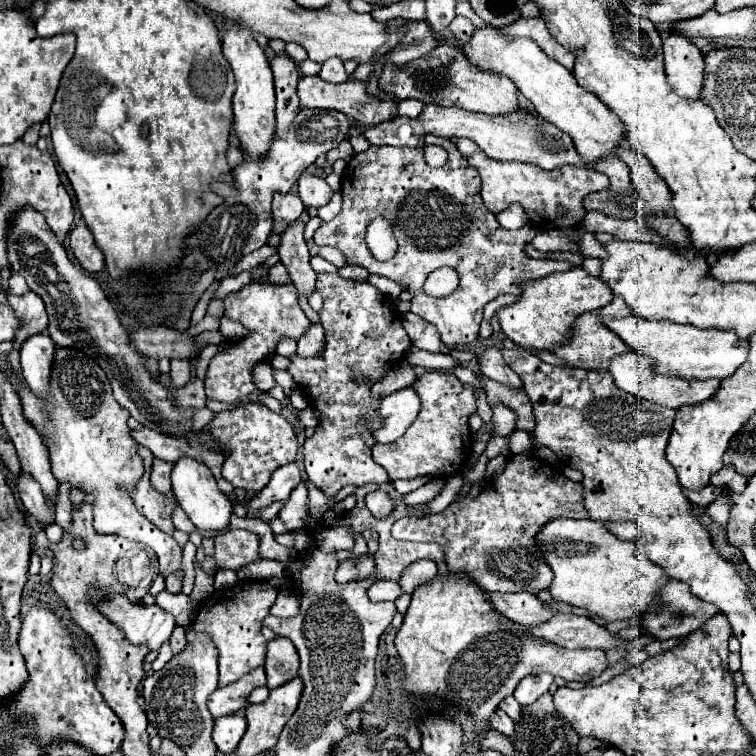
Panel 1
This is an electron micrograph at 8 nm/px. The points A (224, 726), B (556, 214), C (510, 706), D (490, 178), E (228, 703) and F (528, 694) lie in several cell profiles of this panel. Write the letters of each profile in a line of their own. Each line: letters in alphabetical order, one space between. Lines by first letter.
A
B D
C
E
F

